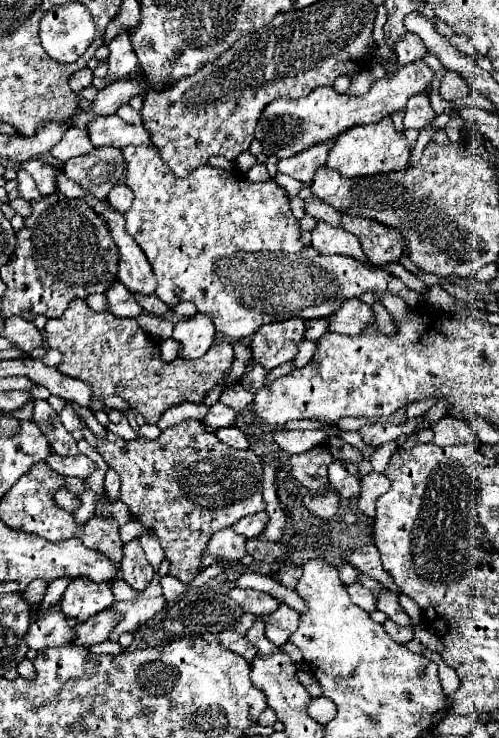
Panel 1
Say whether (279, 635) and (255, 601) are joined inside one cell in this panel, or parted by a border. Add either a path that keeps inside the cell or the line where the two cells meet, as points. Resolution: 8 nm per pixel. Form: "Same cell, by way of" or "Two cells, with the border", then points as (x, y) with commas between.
Two cells, with the border (262, 618), (272, 614), (272, 612), (275, 612), (280, 607), (281, 603)

